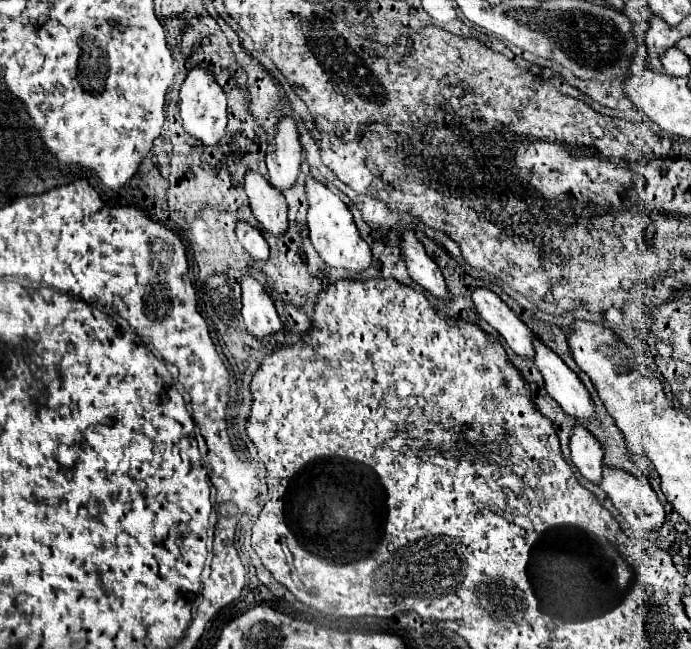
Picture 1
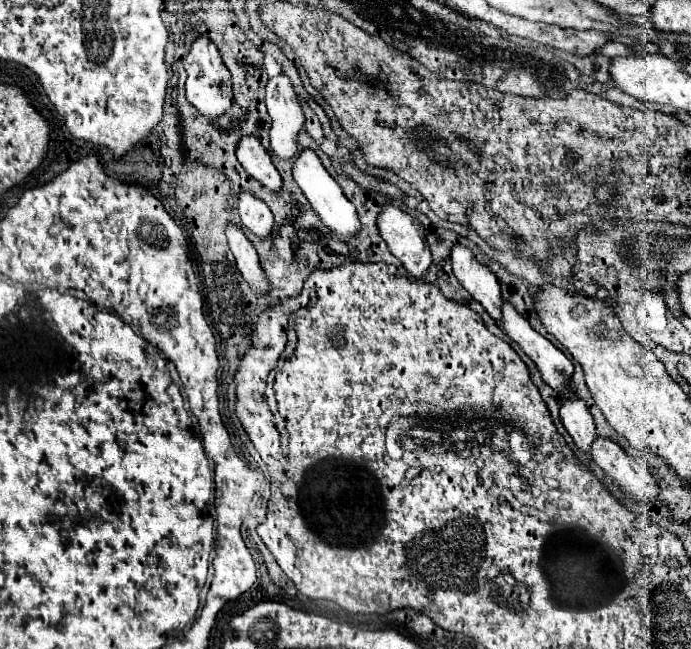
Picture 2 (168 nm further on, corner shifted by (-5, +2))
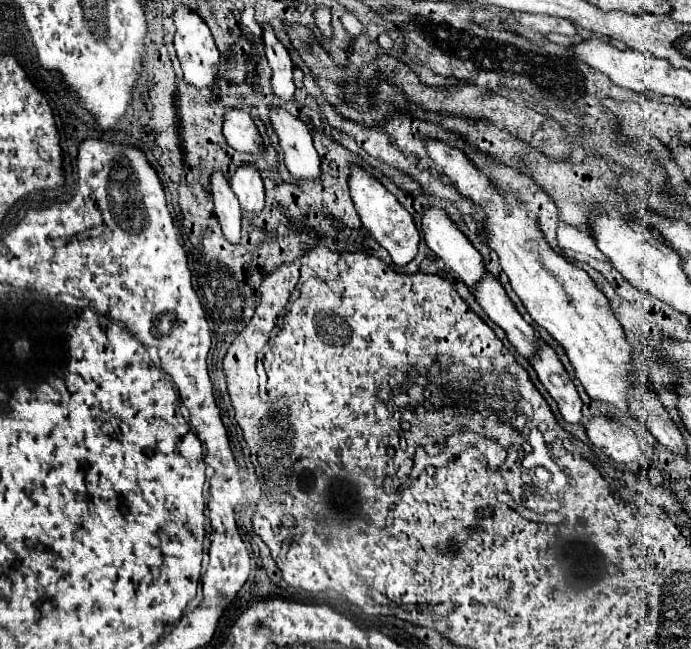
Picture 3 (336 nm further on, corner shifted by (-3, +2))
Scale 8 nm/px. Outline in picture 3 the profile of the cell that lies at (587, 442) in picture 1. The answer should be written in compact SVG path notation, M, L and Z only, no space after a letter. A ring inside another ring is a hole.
M541 342L539 344L539 354L531 364L533 364L541 384L545 386L545 390L557 402L559 412L565 418L565 422L567 424L579 424L581 416L583 416L581 414L583 402L581 402L581 398L577 394L577 388L571 382L567 370L563 368L561 360L553 352L553 348L547 346L545 342Z

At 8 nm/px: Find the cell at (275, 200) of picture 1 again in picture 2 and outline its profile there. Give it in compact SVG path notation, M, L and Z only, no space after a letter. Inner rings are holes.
M243 136L235 148L241 166L269 190L281 190L281 176L273 166L269 150L263 148L257 136Z

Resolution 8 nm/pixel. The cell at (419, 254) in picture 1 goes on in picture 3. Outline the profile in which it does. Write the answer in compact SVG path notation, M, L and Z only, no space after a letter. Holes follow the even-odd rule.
M351 166L349 190L351 190L351 198L355 202L355 208L359 212L359 218L363 222L363 226L369 230L369 234L391 254L395 266L399 266L399 268L407 266L417 256L417 252L419 252L417 248L419 248L419 240L421 240L411 214L397 202L397 198L381 182L377 182L373 176L369 176L359 166Z

